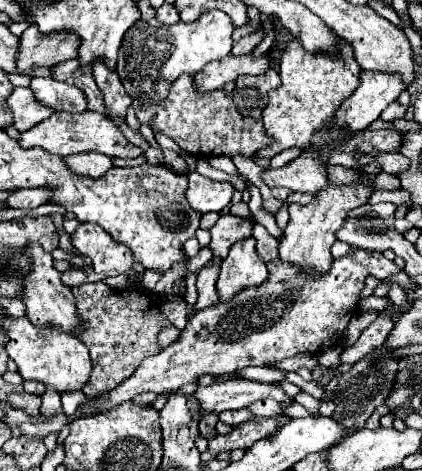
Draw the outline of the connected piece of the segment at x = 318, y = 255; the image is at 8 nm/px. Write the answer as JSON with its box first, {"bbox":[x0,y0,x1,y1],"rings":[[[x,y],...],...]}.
{"bbox":[279,180,375,272],"rings":[[[327,180],[327,184],[315,194],[315,198],[309,204],[289,204],[289,224],[285,228],[285,238],[279,242],[279,258],[311,268],[313,272],[325,272],[331,266],[331,244],[337,240],[335,232],[343,226],[343,222],[347,220],[349,212],[353,208],[359,208],[363,204],[367,204],[367,200],[371,198],[371,194],[375,192],[375,188],[371,184],[367,184],[365,180],[353,180],[351,184],[331,184]]]}

